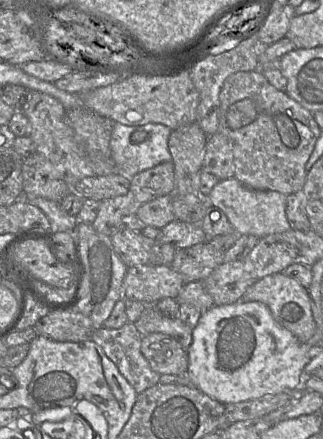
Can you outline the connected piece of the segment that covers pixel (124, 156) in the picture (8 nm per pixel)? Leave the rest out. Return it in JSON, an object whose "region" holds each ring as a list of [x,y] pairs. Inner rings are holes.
{"region":[[[113,123],[110,145],[115,171],[132,178],[136,174],[160,163],[173,161],[168,147],[171,132],[172,129],[159,123],[148,123],[141,126]],[[137,131],[147,132],[147,138],[142,143],[133,143],[131,141],[131,135]]]}

